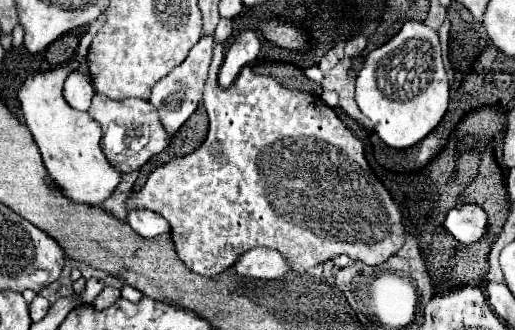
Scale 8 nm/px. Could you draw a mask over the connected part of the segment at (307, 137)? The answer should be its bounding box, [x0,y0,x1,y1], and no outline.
[126,42,404,276]

